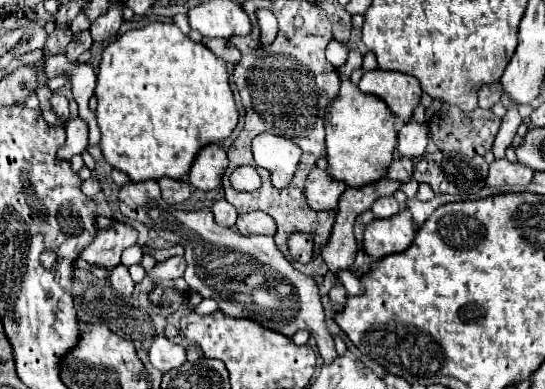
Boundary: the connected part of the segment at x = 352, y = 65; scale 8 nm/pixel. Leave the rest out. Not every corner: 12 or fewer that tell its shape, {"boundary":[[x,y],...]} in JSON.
{"boundary":[[352,49],[346,63],[338,69],[340,79],[350,79],[350,73],[360,69],[362,55]]}

